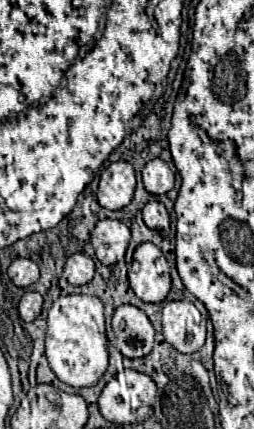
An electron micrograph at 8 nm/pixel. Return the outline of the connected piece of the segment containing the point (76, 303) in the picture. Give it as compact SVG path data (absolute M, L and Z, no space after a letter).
M62 295L48 311L46 357L60 381L76 389L94 385L108 367L104 305L92 295Z

